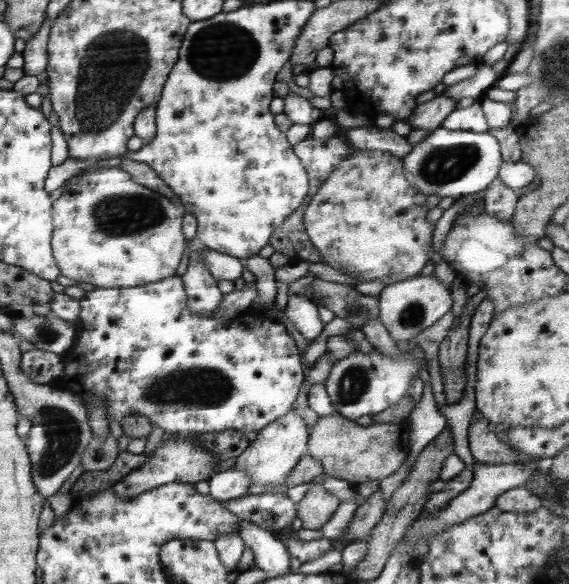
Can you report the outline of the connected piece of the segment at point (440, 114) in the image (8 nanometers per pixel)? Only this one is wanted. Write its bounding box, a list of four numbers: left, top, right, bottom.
[404,94,456,132]

